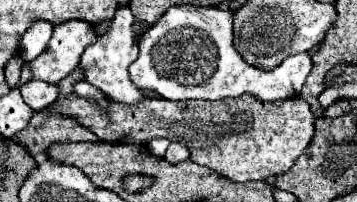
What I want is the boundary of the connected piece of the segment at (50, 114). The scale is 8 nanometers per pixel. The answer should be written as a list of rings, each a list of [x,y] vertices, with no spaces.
[[[37,111],[29,127],[17,133],[17,141],[31,153],[39,155],[45,153],[51,143],[61,141],[99,141],[95,133],[87,127],[81,127],[73,117],[61,115],[55,111]]]

